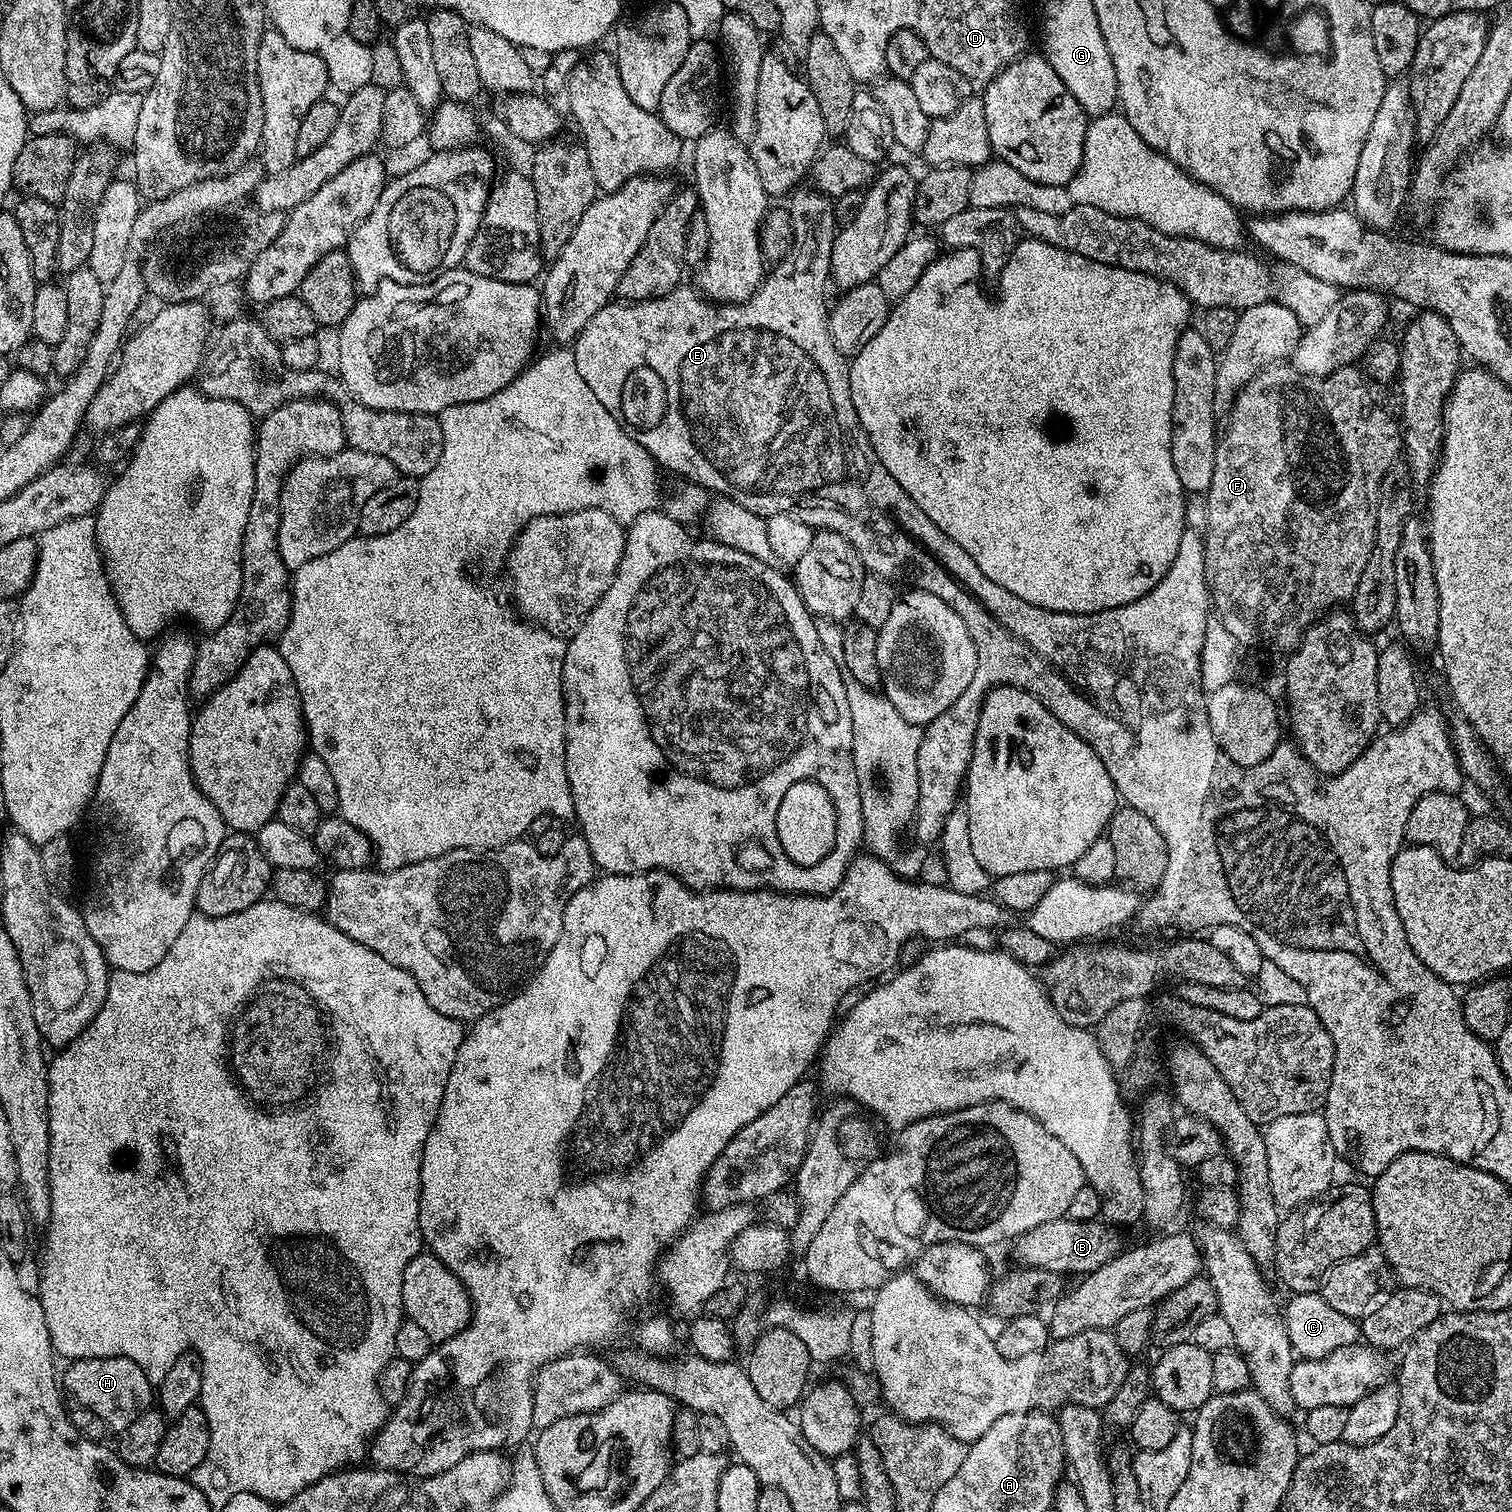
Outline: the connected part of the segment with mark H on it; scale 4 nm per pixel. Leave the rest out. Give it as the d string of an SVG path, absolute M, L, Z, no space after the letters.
M95 1356L85 1360L73 1360L62 1372L62 1388L73 1397L75 1403L86 1406L98 1414L113 1429L123 1430L148 1407L150 1382L146 1374L130 1358L121 1356Z

